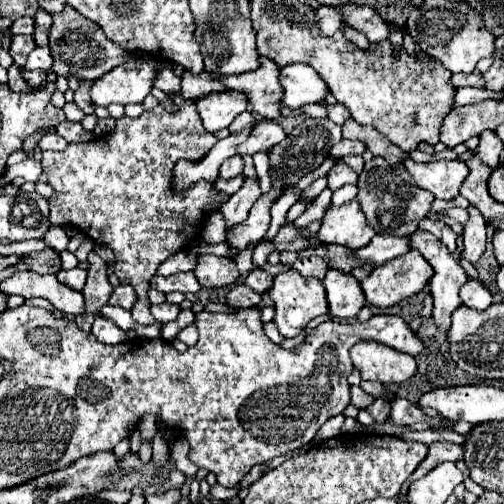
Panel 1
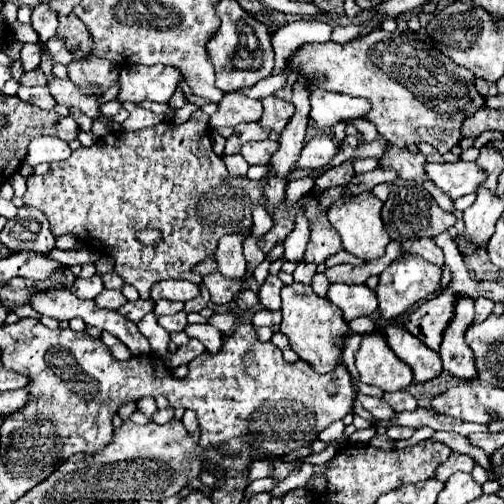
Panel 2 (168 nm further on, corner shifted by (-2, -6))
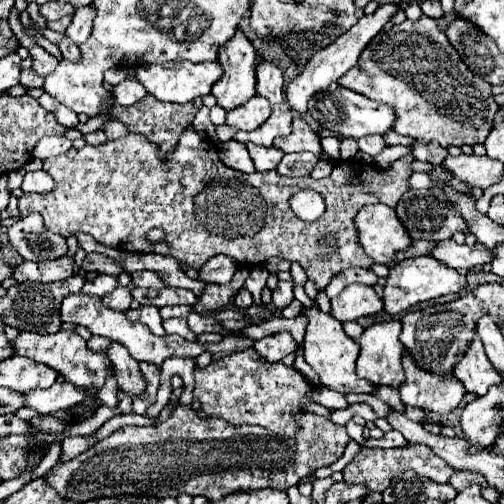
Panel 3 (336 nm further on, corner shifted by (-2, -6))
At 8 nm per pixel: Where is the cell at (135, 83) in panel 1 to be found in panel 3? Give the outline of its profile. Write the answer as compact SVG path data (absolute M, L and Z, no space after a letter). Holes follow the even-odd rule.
M173 61L163 65L141 65L137 67L137 81L145 85L145 89L155 95L159 101L169 103L189 103L195 97L203 97L211 93L211 87L215 81L219 81L223 75L221 63L187 63L187 61Z

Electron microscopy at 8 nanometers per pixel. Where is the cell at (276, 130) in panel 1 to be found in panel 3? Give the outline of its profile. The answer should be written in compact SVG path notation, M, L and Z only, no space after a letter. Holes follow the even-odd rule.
M247 143L247 149L249 149L249 155L255 163L255 169L257 171L273 171L277 169L283 153L275 147L263 147L263 145L255 145L255 143Z

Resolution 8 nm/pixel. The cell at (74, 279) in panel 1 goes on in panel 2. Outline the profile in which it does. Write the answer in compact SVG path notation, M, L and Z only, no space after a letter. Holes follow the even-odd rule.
M93 275L91 279L77 277L75 283L71 285L71 293L77 295L79 299L95 299L101 291L103 291L103 281L99 275Z

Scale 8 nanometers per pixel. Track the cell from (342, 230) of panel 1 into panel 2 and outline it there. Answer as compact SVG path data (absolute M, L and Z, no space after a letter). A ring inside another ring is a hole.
M361 193L361 195L343 197L327 209L329 223L337 229L341 243L343 243L343 249L347 253L351 253L359 259L377 259L377 257L385 255L385 247L391 239L389 239L387 231L383 229L383 223L379 217L381 207L383 207L383 203L377 197L373 197L371 193Z

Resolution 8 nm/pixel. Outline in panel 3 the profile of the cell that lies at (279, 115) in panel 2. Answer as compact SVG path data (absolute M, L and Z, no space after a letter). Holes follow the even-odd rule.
M295 117L295 121L293 121L293 133L287 135L287 137L275 139L273 145L277 149L281 149L283 153L311 151L313 155L321 155L321 137L301 117Z

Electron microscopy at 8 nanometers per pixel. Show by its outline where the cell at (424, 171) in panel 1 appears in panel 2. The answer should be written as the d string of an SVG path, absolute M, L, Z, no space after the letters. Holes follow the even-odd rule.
M467 161L457 163L427 163L425 165L427 179L435 183L451 199L459 199L467 193L475 193L477 187L485 181L485 173Z

